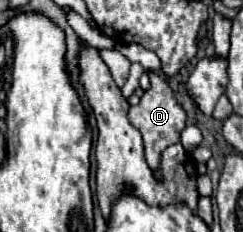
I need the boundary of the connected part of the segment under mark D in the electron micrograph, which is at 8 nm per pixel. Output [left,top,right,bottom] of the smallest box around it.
[128,71,186,169]

